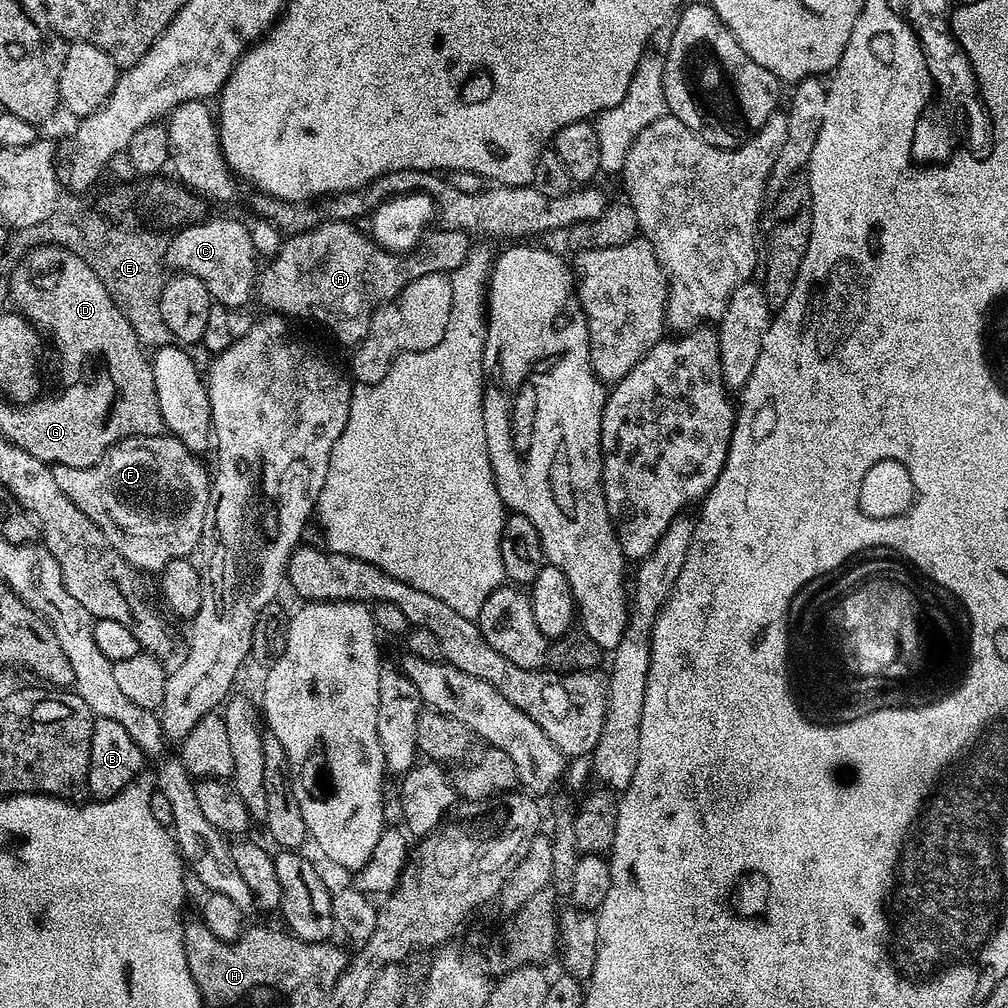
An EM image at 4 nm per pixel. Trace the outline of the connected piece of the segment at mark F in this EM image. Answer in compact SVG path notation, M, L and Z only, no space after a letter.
M171 434L158 436L127 436L118 440L97 462L85 468L53 464L52 473L62 494L106 534L106 538L141 573L159 574L171 560L191 557L195 548L201 547L204 526L210 520L212 481L210 468L203 464L199 455L191 452L178 437Z

